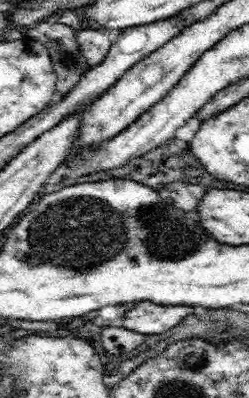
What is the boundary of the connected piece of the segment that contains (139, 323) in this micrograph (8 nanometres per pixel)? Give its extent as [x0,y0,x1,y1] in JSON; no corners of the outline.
[122,303,193,336]

